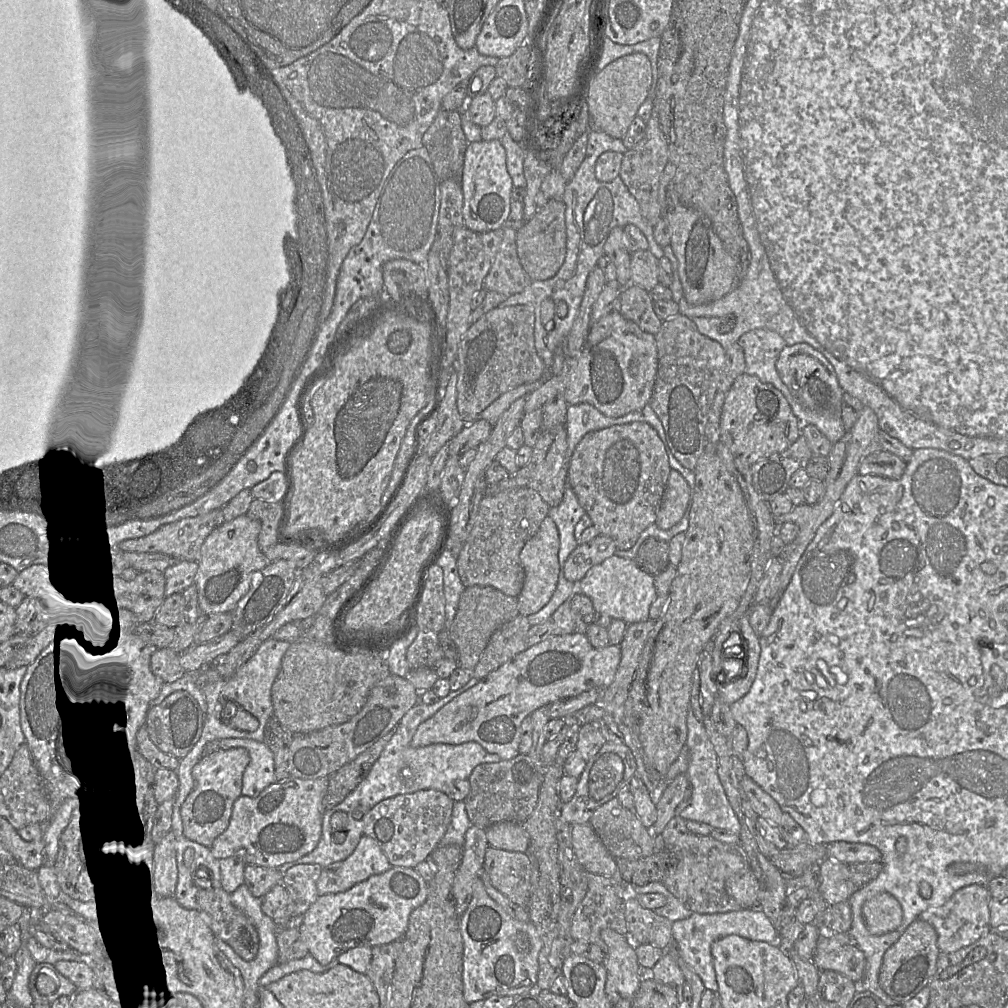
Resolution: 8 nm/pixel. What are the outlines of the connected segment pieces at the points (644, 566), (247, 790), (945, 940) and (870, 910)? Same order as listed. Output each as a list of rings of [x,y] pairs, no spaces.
[[[648,537],[643,543],[636,543],[628,550],[617,549],[614,555],[630,557],[641,570],[653,577],[664,571],[670,565],[669,543],[654,537]]]
[[[224,738],[219,748],[245,748],[250,757],[242,776],[241,795],[257,797],[267,786],[276,782],[274,756],[265,742],[246,738]]]
[[[969,885],[956,891],[942,906],[929,907],[918,918],[928,922],[935,929],[940,953],[954,952],[975,943],[991,932],[989,909],[991,899],[986,885]]]
[[[881,892],[865,901],[862,917],[868,932],[880,936],[900,926],[903,912],[899,901],[893,895]]]

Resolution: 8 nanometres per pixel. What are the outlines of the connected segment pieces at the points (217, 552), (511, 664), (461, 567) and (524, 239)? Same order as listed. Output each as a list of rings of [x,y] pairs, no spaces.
[[[245,514],[224,522],[205,539],[194,585],[199,607],[207,616],[231,612],[249,591],[253,574],[270,563],[258,544],[260,529],[260,523]]]
[[[572,633],[550,637],[520,652],[512,659],[490,672],[476,685],[453,698],[433,716],[423,721],[412,737],[413,747],[435,743],[458,745],[470,741],[479,743],[486,751],[497,754],[502,760],[510,760],[519,752],[521,723],[536,709],[551,703],[576,696],[584,691],[597,688],[605,690],[614,680],[621,660],[619,645],[594,648],[586,634]]]
[[[518,487],[495,496],[485,495],[469,536],[456,558],[458,574],[464,587],[490,586],[505,595],[518,597],[525,580],[520,552],[537,533],[549,509],[550,506],[540,494],[531,488]]]
[[[550,200],[537,209],[535,215],[517,231],[517,254],[523,269],[532,281],[554,277],[565,261],[567,252],[565,210],[566,205],[562,200]]]

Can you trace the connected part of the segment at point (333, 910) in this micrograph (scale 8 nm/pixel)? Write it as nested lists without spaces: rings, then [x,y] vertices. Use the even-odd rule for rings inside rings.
[[[392,866],[344,892],[320,895],[298,920],[297,926],[309,955],[320,964],[327,965],[355,947],[400,941],[411,912],[425,902],[427,895],[428,882],[414,868]]]

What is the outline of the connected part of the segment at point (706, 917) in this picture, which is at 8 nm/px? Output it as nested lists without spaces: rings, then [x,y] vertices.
[[[745,908],[738,911],[715,914],[701,914],[693,912],[683,920],[672,924],[672,937],[681,956],[702,979],[706,989],[718,991],[713,957],[712,944],[729,935],[738,935],[749,940],[762,941],[780,947],[781,938],[772,921],[760,908]]]

